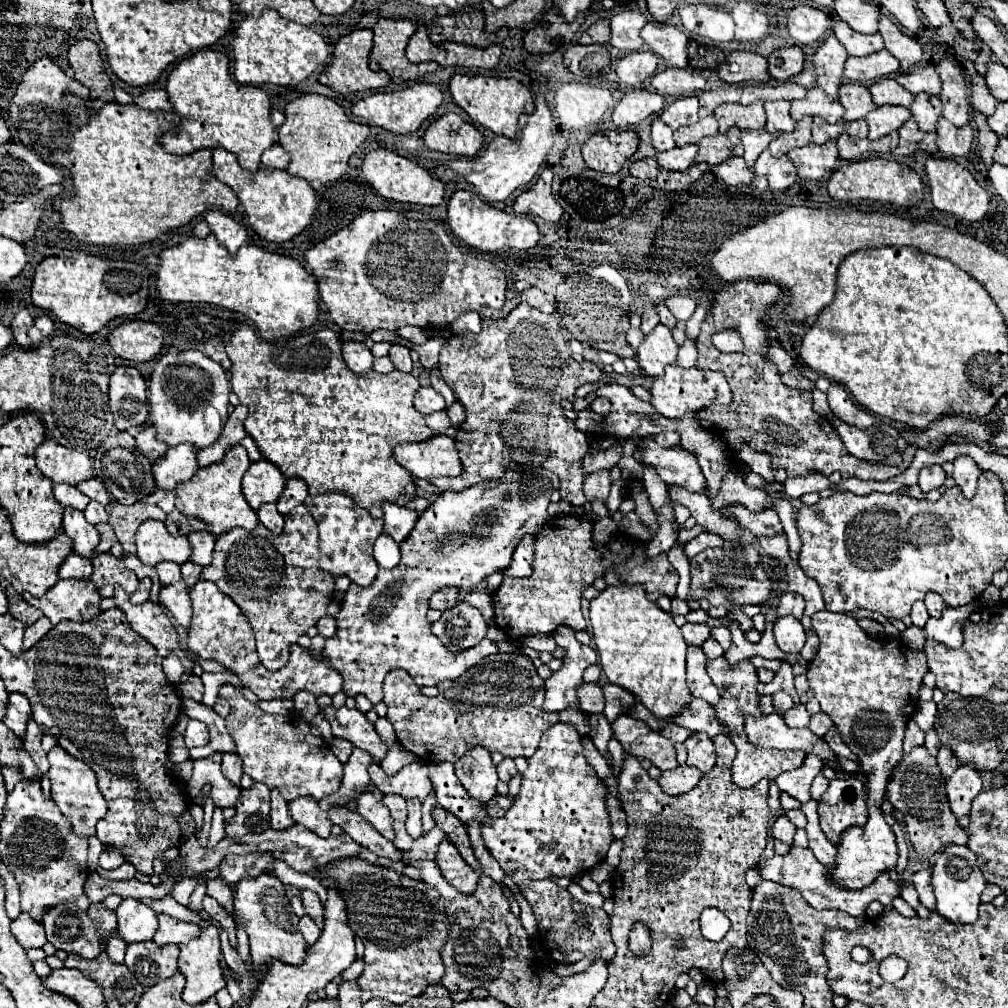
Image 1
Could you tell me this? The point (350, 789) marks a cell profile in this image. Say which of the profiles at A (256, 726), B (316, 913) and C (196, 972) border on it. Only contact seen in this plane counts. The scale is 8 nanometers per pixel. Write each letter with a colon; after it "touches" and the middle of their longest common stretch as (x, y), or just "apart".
A: touches (340, 786)
B: apart
C: apart

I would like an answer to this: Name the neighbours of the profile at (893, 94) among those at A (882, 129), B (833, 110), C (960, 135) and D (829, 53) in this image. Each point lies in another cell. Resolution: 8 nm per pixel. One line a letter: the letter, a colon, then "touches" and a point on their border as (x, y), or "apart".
A: touches (894, 104)
B: apart
C: apart
D: apart

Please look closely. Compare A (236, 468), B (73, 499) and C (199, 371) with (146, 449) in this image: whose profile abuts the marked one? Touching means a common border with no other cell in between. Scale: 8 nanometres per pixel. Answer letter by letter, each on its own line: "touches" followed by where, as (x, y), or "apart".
A: apart
B: apart
C: touches (155, 437)

